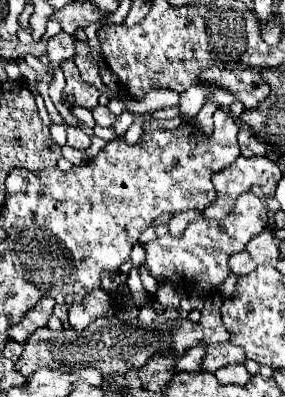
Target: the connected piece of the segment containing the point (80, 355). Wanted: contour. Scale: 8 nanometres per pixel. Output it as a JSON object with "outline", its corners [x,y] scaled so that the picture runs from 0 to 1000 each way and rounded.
{"outline":[[[723,756],[709,791],[723,796],[709,811],[674,811],[653,801],[604,806],[596,816],[533,816],[512,821],[498,811],[470,806],[414,806],[414,801],[344,801],[330,806],[302,831],[267,836],[253,826],[239,831],[186,834],[168,826],[137,826],[105,846],[105,856],[84,861],[84,892],[70,912],[56,917],[56,932],[70,932],[91,952],[105,952],[133,927],[175,927],[204,937],[267,937],[288,927],[344,927],[358,942],[379,947],[435,947],[456,932],[491,932],[540,892],[611,892],[646,897],[653,882],[674,872],[716,861],[716,866],[765,866],[765,861],[807,859],[814,846],[793,836],[772,796],[772,766],[779,756]]]}

